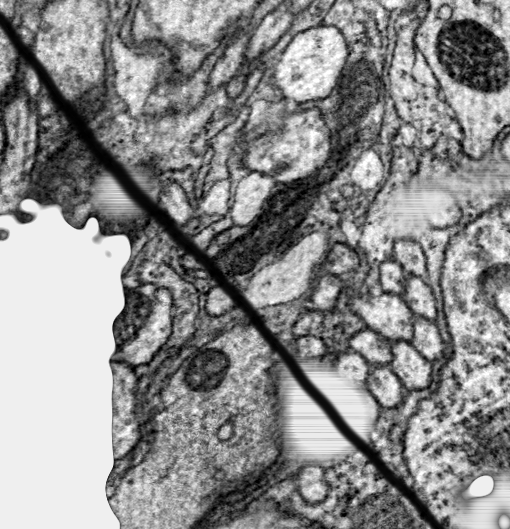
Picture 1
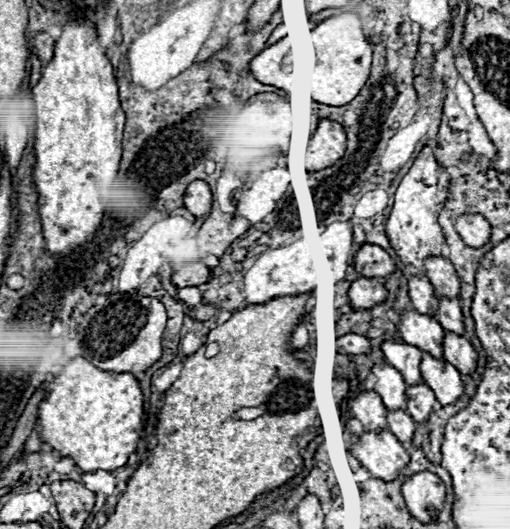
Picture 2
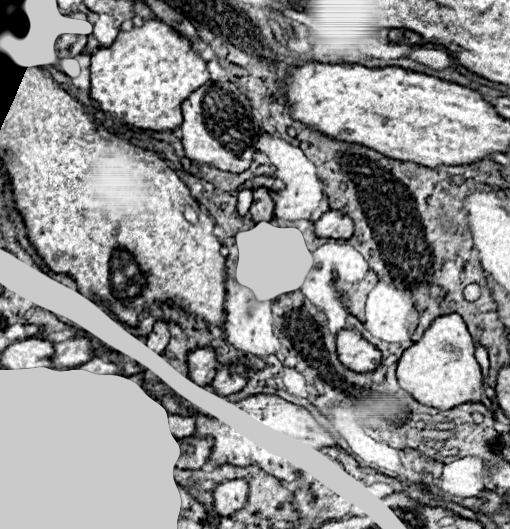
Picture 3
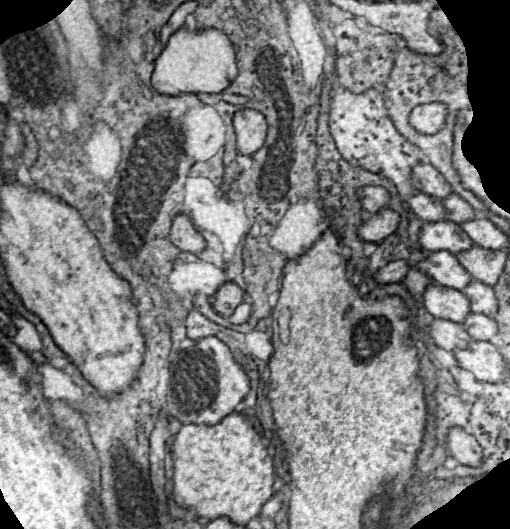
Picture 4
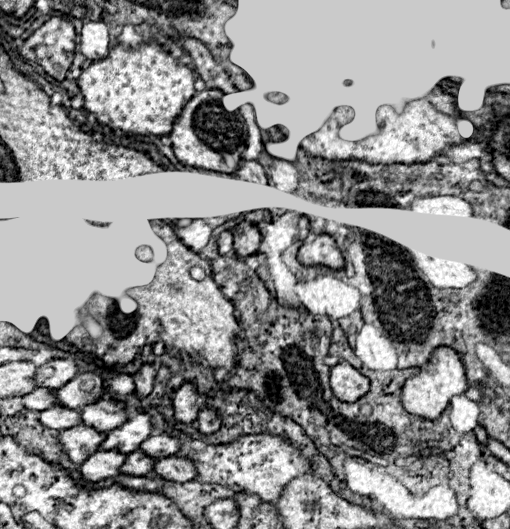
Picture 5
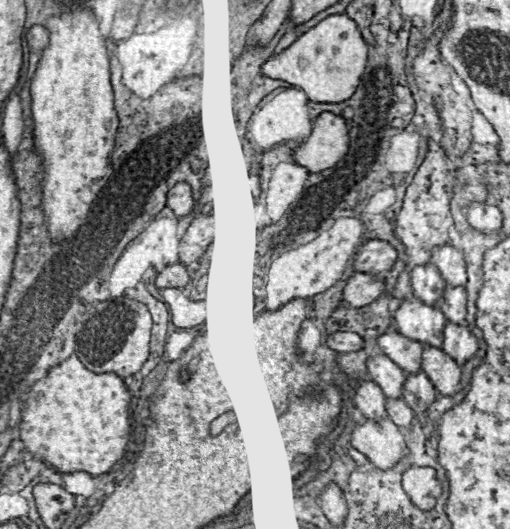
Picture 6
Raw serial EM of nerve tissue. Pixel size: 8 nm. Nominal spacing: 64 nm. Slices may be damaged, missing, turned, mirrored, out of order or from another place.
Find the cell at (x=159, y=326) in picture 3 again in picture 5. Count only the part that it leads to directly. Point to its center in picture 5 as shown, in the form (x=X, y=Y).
(x=145, y=377)

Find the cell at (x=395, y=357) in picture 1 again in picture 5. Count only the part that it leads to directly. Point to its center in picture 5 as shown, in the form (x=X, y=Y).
(x=81, y=440)

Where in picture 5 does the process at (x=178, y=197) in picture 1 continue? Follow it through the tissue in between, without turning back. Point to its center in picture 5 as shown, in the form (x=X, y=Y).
(x=322, y=249)

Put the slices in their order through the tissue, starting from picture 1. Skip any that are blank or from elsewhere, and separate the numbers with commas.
1, 6, 2, 3, 4, 5

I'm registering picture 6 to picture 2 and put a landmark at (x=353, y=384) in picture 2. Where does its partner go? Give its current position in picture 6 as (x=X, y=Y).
(x=357, y=382)

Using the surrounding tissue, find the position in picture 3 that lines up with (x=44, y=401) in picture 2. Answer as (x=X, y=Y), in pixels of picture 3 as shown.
(x=173, y=23)

